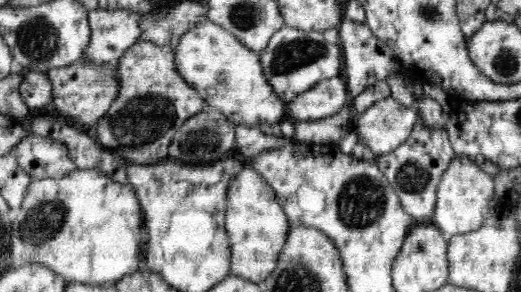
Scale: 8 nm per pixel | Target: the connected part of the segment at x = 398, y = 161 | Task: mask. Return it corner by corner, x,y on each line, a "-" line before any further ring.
418,122
411,136
402,145
390,153
375,154
371,163
382,172
394,194
400,198
407,215
412,216
416,224
424,224
430,223
429,219
434,219
437,190
442,175
454,161
455,155
446,131
430,133
428,127

